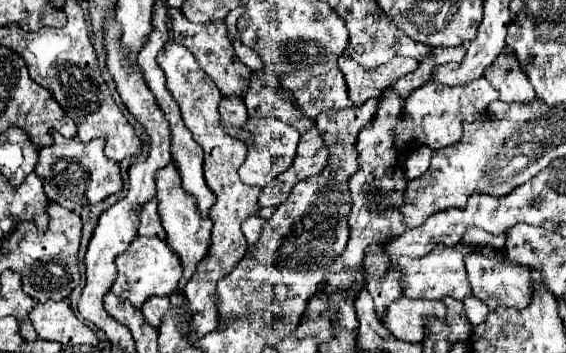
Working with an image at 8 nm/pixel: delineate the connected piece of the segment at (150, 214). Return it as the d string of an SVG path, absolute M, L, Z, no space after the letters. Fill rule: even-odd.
M153 197L153 201L147 201L147 205L141 207L139 211L139 235L155 235L159 239L165 239L163 233L163 225L159 221L159 213L157 213L157 199Z

